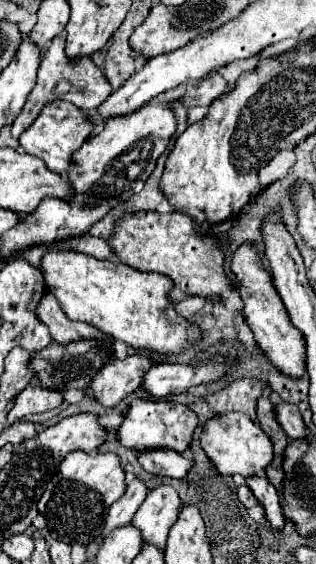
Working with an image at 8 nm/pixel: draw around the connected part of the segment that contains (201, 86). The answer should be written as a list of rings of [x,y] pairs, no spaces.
[[[216,73],[204,81],[200,81],[196,87],[188,87],[186,93],[180,97],[180,101],[184,103],[184,107],[194,107],[194,105],[210,105],[216,97],[226,93],[226,79]]]

